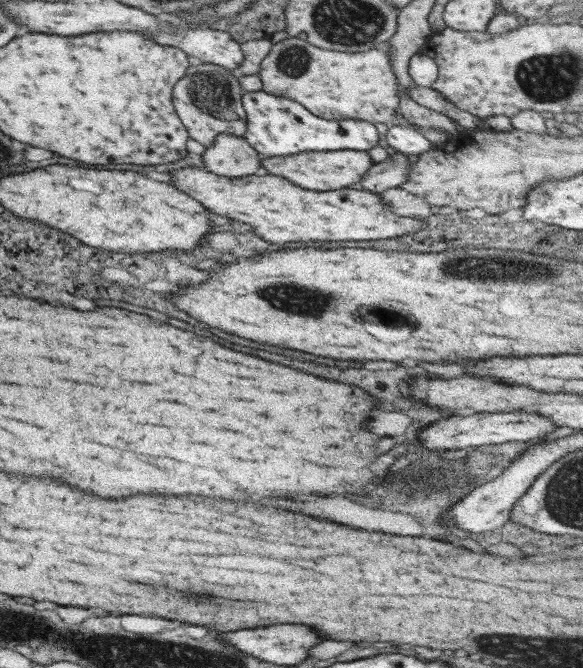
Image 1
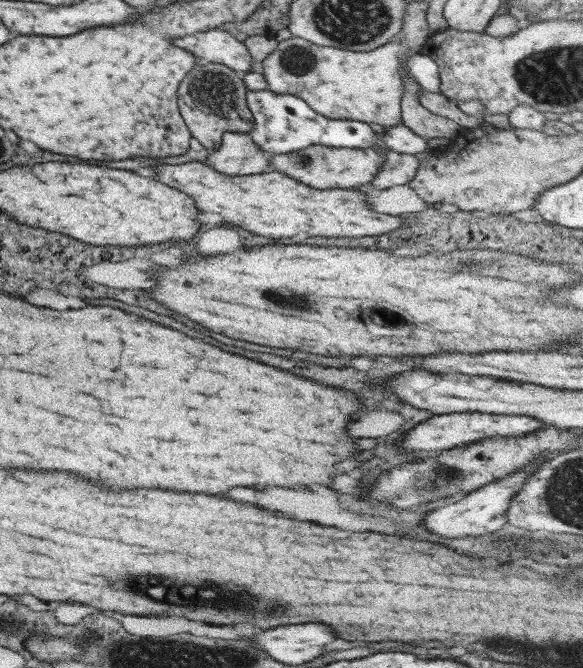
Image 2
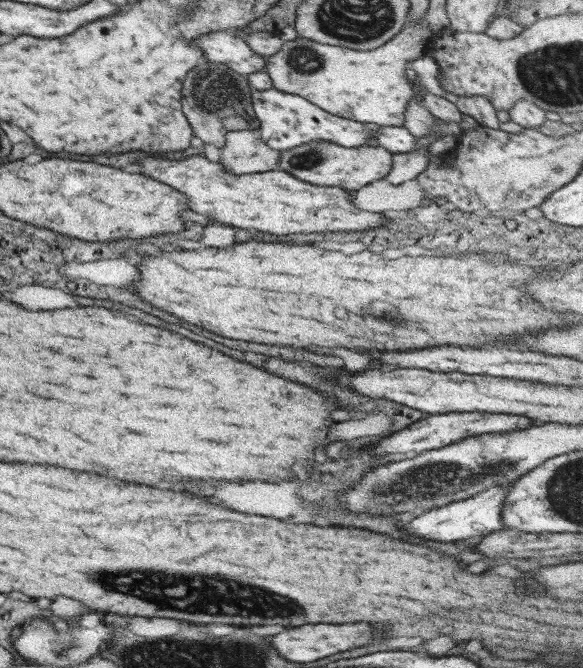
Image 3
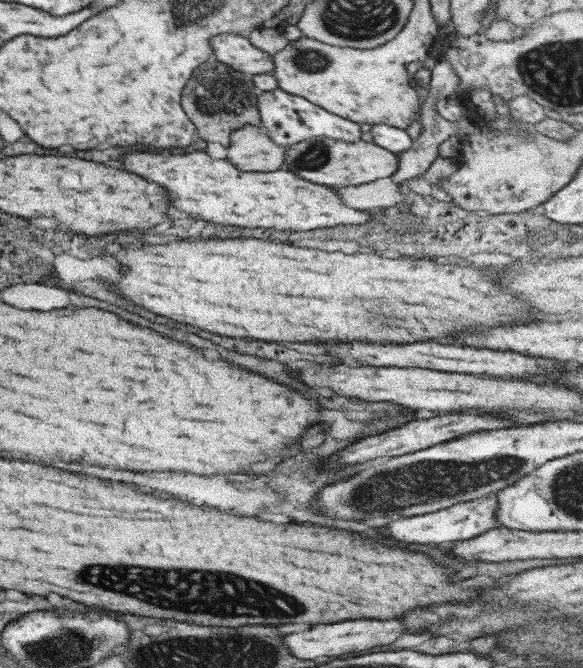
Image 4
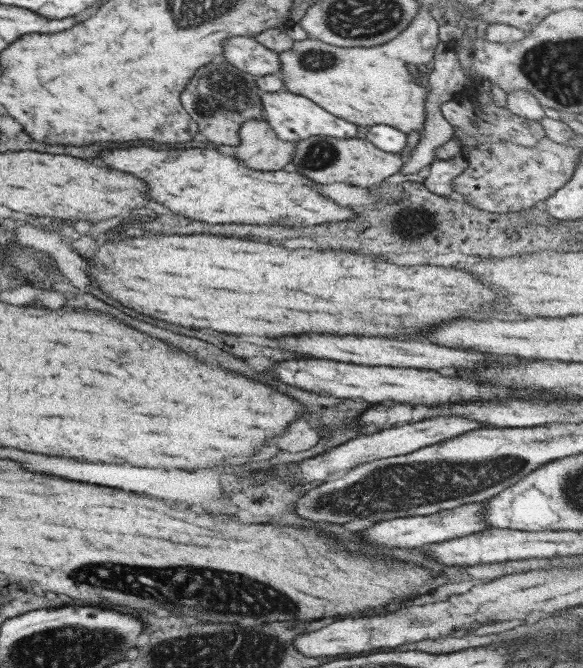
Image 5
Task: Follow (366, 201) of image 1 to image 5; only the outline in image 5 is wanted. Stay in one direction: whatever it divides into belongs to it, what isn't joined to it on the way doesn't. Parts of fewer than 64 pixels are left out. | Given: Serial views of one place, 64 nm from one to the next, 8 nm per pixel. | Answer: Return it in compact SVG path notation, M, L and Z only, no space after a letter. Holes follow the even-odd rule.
M148 146L128 148L128 150L104 150L100 152L100 160L106 162L106 166L132 174L148 184L148 196L154 202L164 204L172 213L186 216L208 224L244 224L265 226L274 224L288 224L288 226L300 226L308 228L324 223L353 219L354 211L324 197L322 189L306 176L298 172L286 172L284 169L277 171L254 170L248 168L234 155L226 155L218 150L210 150L200 147L182 150L154 150Z

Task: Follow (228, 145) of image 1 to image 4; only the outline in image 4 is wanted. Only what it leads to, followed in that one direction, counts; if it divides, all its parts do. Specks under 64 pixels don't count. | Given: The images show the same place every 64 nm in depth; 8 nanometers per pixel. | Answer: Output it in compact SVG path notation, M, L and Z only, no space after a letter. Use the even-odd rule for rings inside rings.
M247 124L232 132L226 159L238 170L272 172L283 168L288 149L275 143L262 126Z

